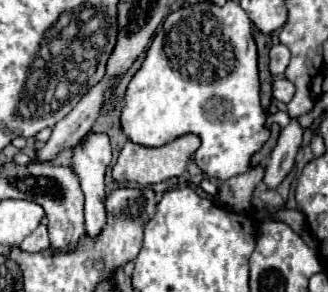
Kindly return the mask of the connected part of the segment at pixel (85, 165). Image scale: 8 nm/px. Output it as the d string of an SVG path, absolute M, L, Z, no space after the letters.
M88 134L84 142L74 152L72 168L80 178L86 206L86 234L88 238L98 238L100 230L106 226L106 194L104 194L104 172L110 164L112 150L108 136L104 134Z

